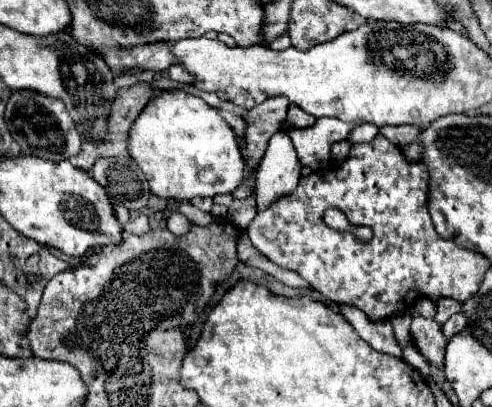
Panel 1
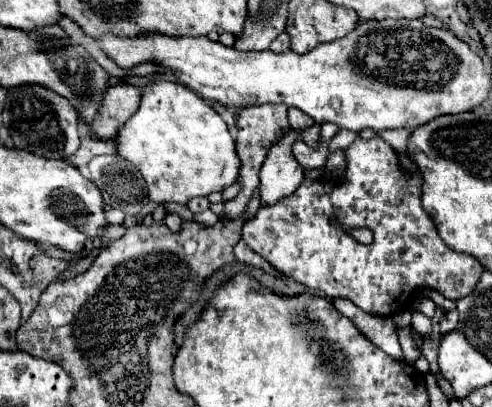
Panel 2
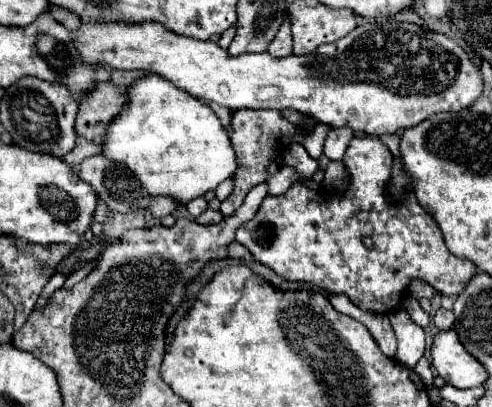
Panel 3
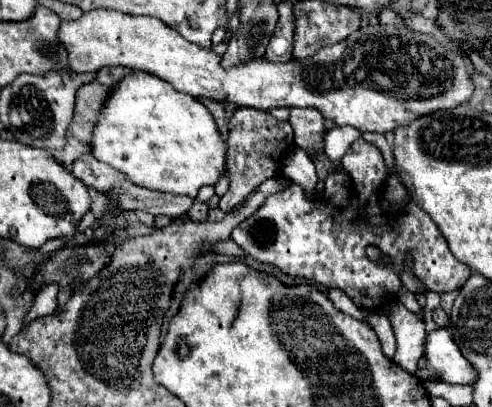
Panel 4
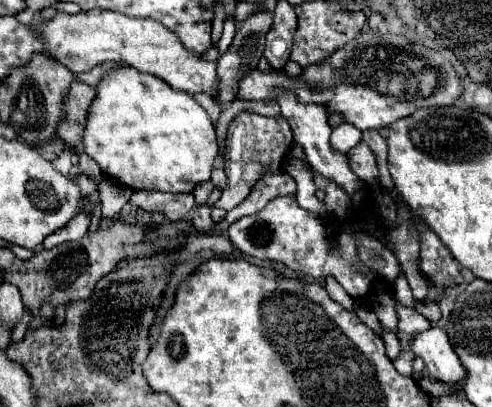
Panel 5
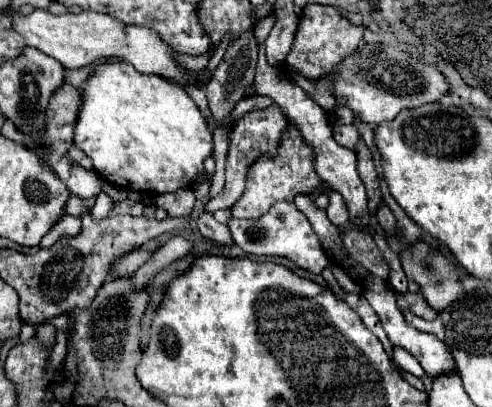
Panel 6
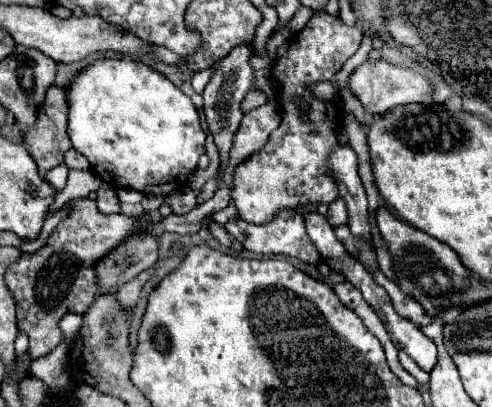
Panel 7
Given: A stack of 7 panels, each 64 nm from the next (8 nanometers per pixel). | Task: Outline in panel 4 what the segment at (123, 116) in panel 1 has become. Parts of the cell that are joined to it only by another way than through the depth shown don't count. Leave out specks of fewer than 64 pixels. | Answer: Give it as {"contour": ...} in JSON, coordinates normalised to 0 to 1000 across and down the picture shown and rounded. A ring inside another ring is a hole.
{"contour":[[[203,201],[167,206],[154,221],[154,256],[150,256],[150,290],[138,310],[138,329],[163,349],[183,349],[191,300],[199,290],[199,270],[207,246],[215,241],[220,216]]]}

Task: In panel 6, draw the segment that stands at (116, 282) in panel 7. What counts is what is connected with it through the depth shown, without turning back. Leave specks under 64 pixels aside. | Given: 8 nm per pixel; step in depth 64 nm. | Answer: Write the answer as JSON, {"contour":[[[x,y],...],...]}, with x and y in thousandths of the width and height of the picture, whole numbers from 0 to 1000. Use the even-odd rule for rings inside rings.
{"contour":[[[276,609],[276,619],[260,619],[260,629],[252,629],[252,639],[236,639],[236,649],[228,649],[228,678],[232,683],[256,683],[276,673],[276,663],[285,654],[293,654],[301,639],[309,634],[305,614],[293,609]]]}

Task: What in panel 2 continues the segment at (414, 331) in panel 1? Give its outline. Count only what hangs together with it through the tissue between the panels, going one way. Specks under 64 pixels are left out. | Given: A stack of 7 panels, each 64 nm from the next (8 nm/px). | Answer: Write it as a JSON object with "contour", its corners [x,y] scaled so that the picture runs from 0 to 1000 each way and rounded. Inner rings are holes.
{"contour":[[[837,762],[837,806],[841,806],[850,821],[866,826],[866,821],[878,816],[878,791],[874,791],[874,781],[862,776],[854,762]]]}

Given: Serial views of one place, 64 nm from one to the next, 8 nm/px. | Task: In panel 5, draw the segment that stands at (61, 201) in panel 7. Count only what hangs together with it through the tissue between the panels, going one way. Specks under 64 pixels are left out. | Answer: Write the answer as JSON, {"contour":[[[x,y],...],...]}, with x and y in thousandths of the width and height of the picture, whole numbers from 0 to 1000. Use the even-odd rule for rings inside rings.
{"contour":[[[159,428],[159,432],[150,432],[146,442],[150,442],[154,457],[163,462],[167,482],[179,482],[179,477],[187,477],[187,472],[199,467],[199,447],[187,442],[187,437],[179,437],[179,432],[171,432],[171,428]]]}

